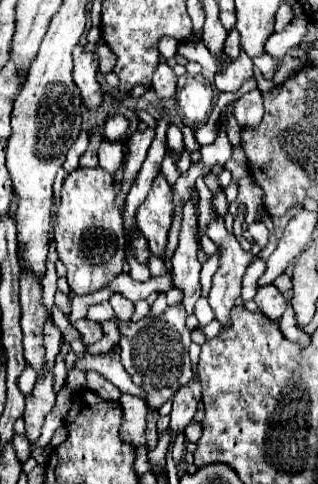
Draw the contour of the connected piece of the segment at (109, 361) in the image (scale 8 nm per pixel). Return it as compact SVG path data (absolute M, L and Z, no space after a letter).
M119 348L113 352L113 354L85 354L79 364L77 364L81 370L95 370L99 374L103 374L109 382L113 382L121 392L125 394L131 394L131 396L139 396L145 400L145 390L137 384L133 384L131 380L131 374L125 370L125 366L121 364L121 358L119 358Z

